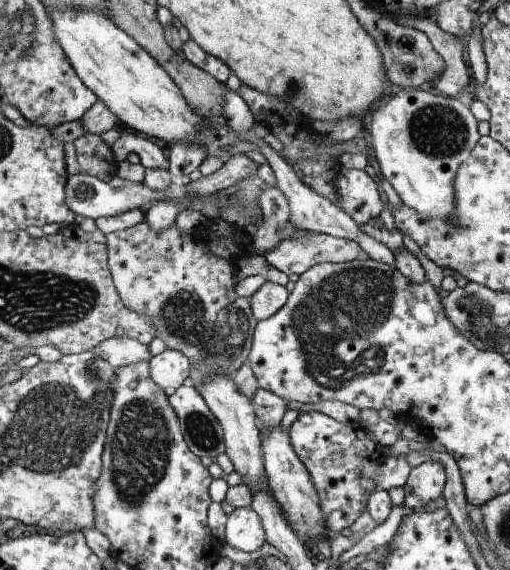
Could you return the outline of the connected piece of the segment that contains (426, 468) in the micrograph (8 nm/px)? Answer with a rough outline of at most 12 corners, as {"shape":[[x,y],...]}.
{"shape":[[426,460],[410,471],[404,506],[423,510],[442,496],[446,471]]}

